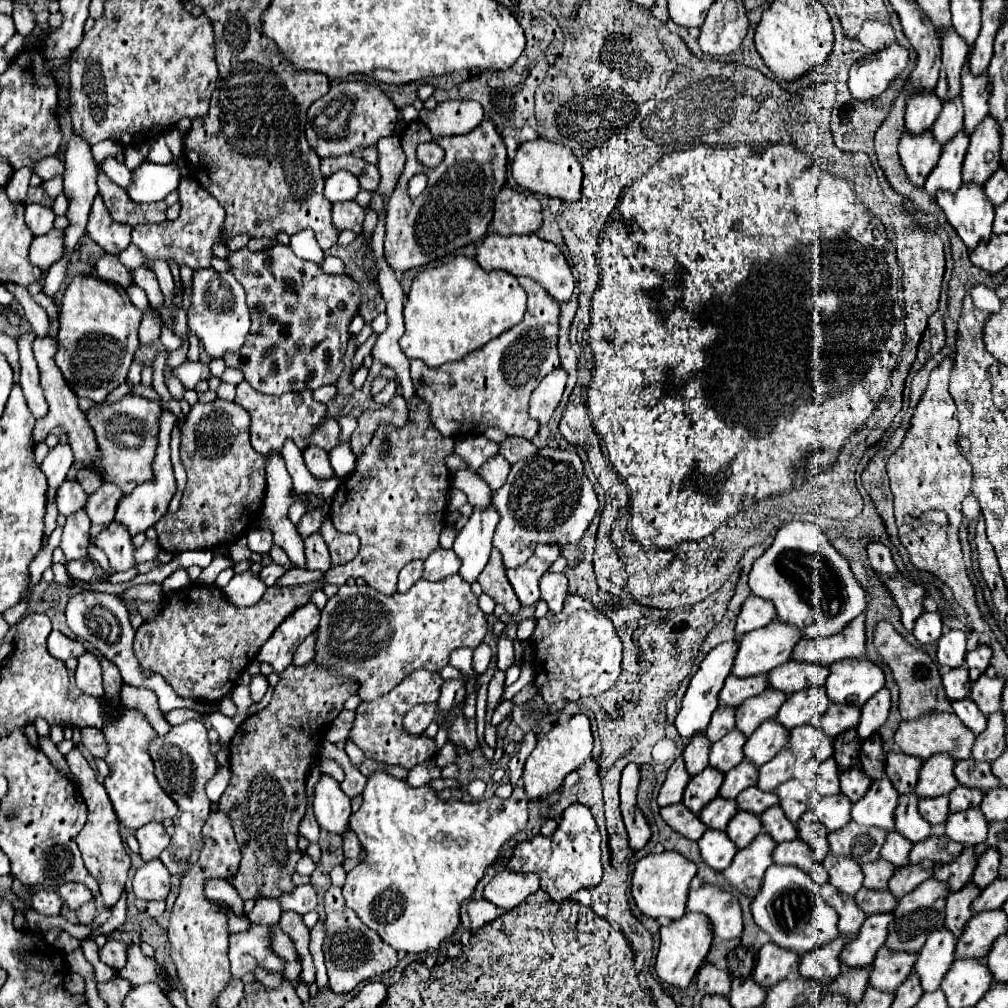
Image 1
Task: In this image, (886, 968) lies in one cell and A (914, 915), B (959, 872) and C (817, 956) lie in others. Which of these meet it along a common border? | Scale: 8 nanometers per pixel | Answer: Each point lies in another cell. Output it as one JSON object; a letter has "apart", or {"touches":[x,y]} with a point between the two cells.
{"A":{"touches":[899,950]},"B":"apart","C":"apart"}

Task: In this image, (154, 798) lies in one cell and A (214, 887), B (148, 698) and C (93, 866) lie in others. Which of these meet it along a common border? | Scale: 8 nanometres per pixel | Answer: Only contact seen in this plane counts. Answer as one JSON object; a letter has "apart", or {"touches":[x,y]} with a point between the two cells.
{"A":"apart","B":{"touches":[143,715]},"C":{"touches":[111,804]}}

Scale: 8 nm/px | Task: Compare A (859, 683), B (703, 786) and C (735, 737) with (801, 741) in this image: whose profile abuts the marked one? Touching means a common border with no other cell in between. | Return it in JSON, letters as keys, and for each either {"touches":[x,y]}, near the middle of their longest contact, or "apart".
{"A":"apart","B":"apart","C":"apart"}

